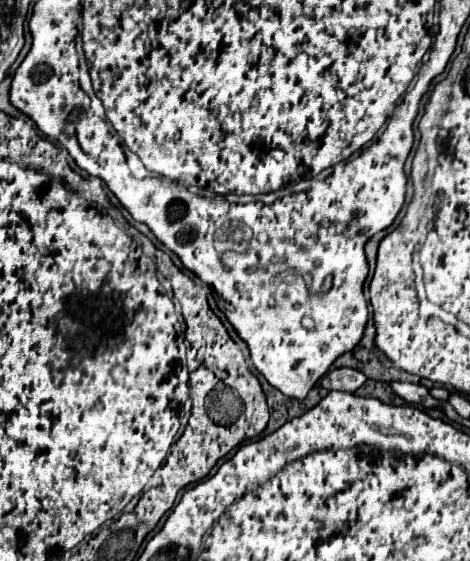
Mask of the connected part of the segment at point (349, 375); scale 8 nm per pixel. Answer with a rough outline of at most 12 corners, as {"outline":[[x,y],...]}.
{"outline":[[355,368],[327,372],[321,386],[355,392],[365,384],[365,374]]}

